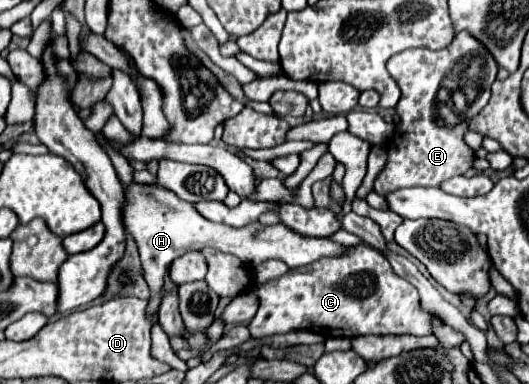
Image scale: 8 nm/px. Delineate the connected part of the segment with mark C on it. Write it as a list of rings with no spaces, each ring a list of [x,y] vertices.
[[[370,245],[350,247],[342,257],[320,259],[316,263],[290,269],[286,275],[258,283],[252,289],[260,301],[258,313],[248,325],[250,337],[266,337],[296,329],[316,331],[324,337],[358,337],[358,335],[430,335],[430,315],[420,309],[420,297],[414,285],[398,277],[388,259]]]

